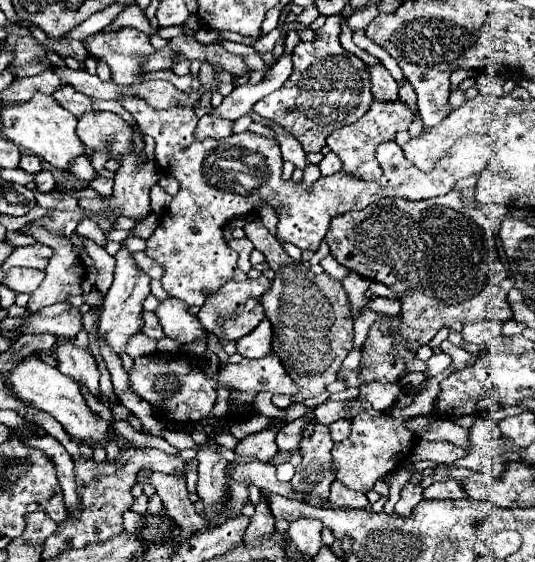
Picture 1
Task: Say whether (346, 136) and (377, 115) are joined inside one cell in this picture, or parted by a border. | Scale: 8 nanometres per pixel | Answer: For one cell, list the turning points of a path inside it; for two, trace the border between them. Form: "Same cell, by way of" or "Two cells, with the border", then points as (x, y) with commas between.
Same cell, by way of (361, 123)

